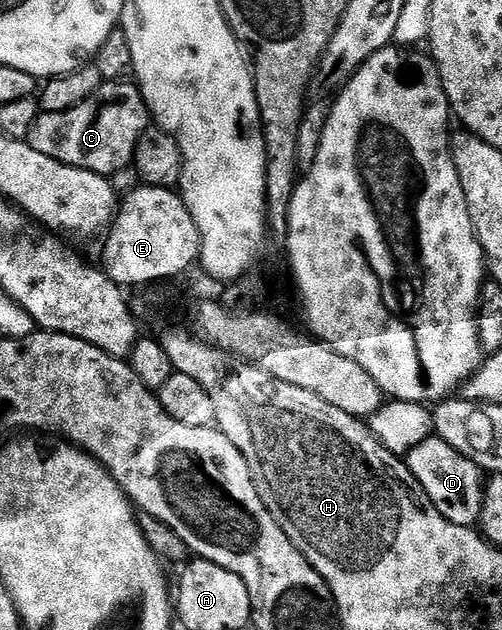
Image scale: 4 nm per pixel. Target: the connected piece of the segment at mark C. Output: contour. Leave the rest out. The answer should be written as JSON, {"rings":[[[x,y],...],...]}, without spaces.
{"rings":[[[108,81],[74,109],[37,114],[26,142],[54,161],[93,171],[95,175],[112,177],[119,167],[133,162],[136,147],[145,138],[148,123],[150,127],[148,106],[144,104],[139,86],[132,81]]]}

